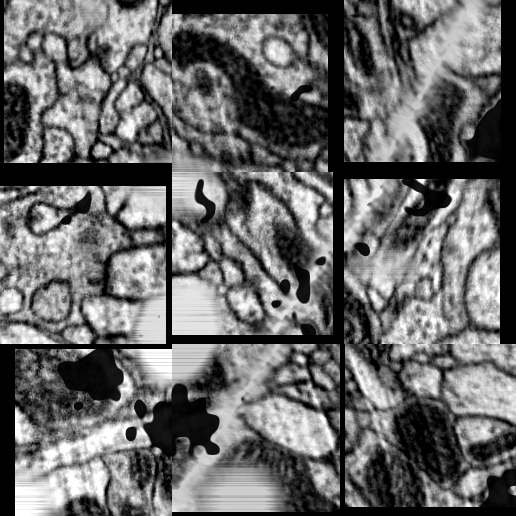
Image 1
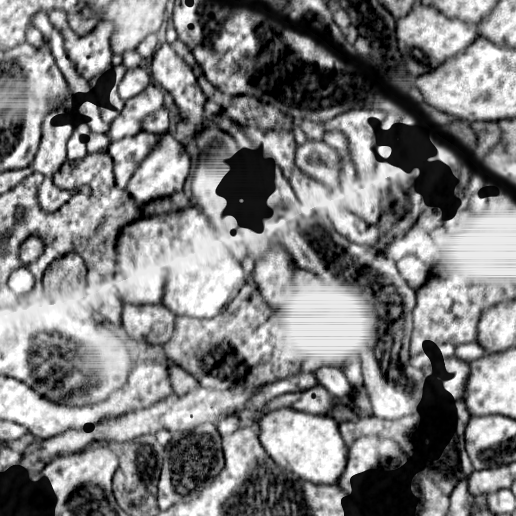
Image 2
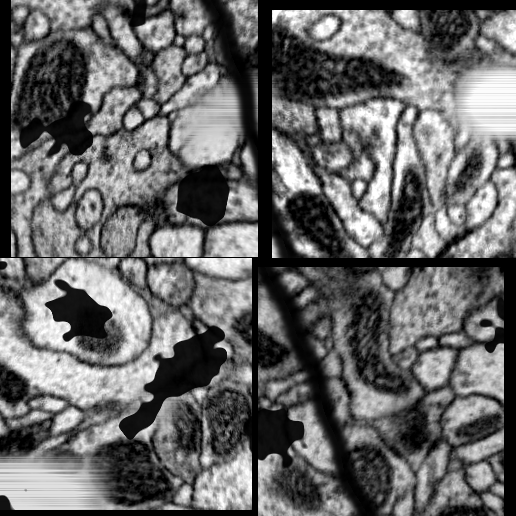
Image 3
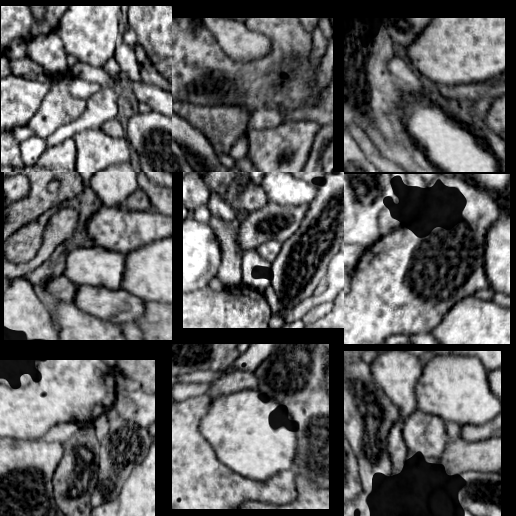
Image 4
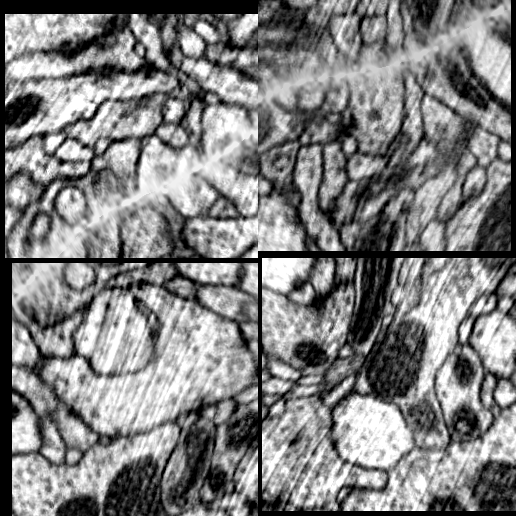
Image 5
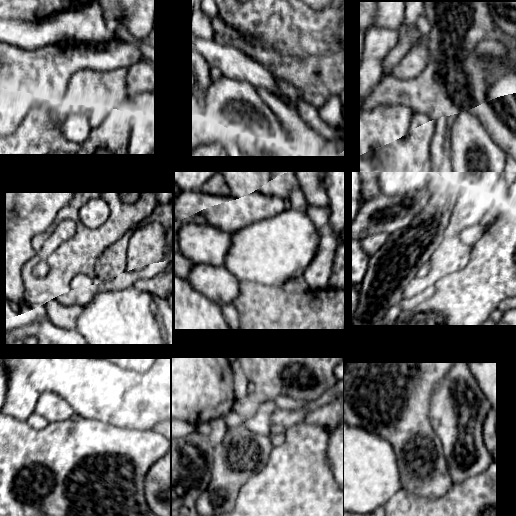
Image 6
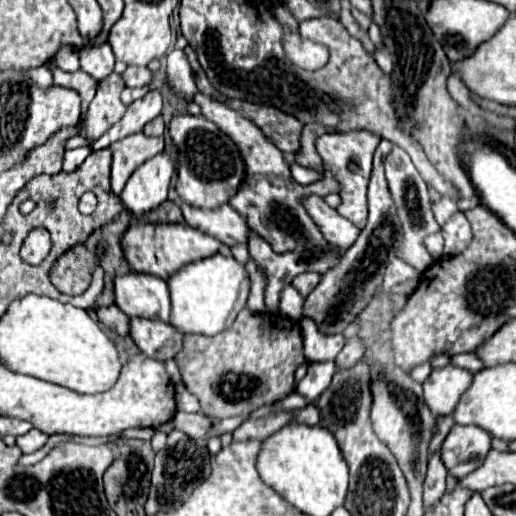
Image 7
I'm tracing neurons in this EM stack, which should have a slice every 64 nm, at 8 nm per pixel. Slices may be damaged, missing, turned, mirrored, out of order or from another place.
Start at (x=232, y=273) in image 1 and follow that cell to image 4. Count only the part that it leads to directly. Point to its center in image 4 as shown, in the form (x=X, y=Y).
(x=191, y=193)

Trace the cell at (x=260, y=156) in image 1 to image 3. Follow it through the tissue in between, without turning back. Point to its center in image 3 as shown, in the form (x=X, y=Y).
(x=329, y=120)

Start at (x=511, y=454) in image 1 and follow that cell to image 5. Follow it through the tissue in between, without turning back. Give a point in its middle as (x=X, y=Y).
(x=506, y=394)

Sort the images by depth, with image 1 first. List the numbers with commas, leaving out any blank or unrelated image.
1, 2, 3, 7, 4, 6, 5

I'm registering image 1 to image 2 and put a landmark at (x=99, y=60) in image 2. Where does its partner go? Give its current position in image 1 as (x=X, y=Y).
(x=96, y=80)

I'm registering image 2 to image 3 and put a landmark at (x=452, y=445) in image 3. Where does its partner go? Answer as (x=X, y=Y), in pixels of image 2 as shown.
(x=479, y=470)

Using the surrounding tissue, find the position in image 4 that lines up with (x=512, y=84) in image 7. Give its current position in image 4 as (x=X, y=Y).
(x=453, y=63)

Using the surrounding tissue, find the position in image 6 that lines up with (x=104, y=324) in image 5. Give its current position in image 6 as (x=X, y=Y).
(x=116, y=318)

